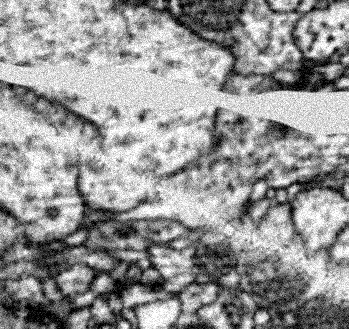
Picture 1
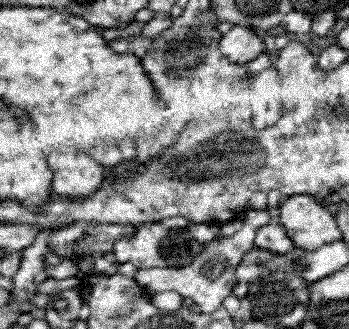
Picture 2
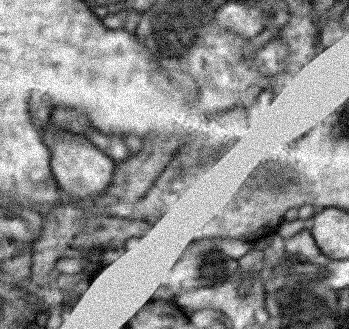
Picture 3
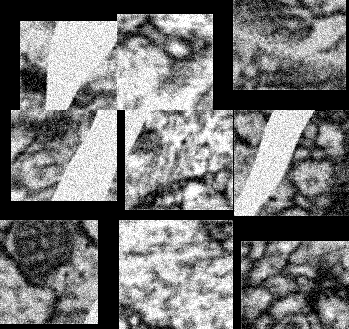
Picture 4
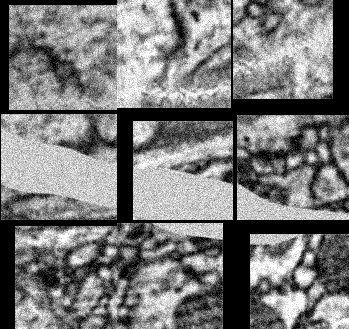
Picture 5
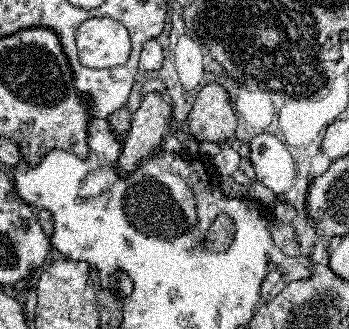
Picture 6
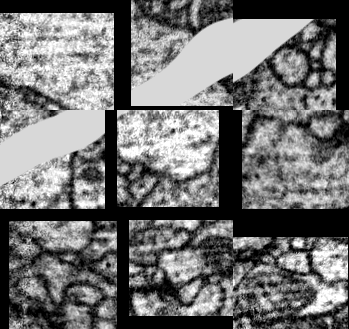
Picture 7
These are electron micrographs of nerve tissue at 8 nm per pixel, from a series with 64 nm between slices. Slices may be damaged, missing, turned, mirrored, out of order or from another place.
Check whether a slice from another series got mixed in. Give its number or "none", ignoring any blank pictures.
6

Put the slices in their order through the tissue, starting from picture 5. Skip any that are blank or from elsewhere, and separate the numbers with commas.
5, 2, 3, 4, 7, 1

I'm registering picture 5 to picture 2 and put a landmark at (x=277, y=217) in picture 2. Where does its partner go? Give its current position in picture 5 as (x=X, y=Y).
(x=330, y=152)

